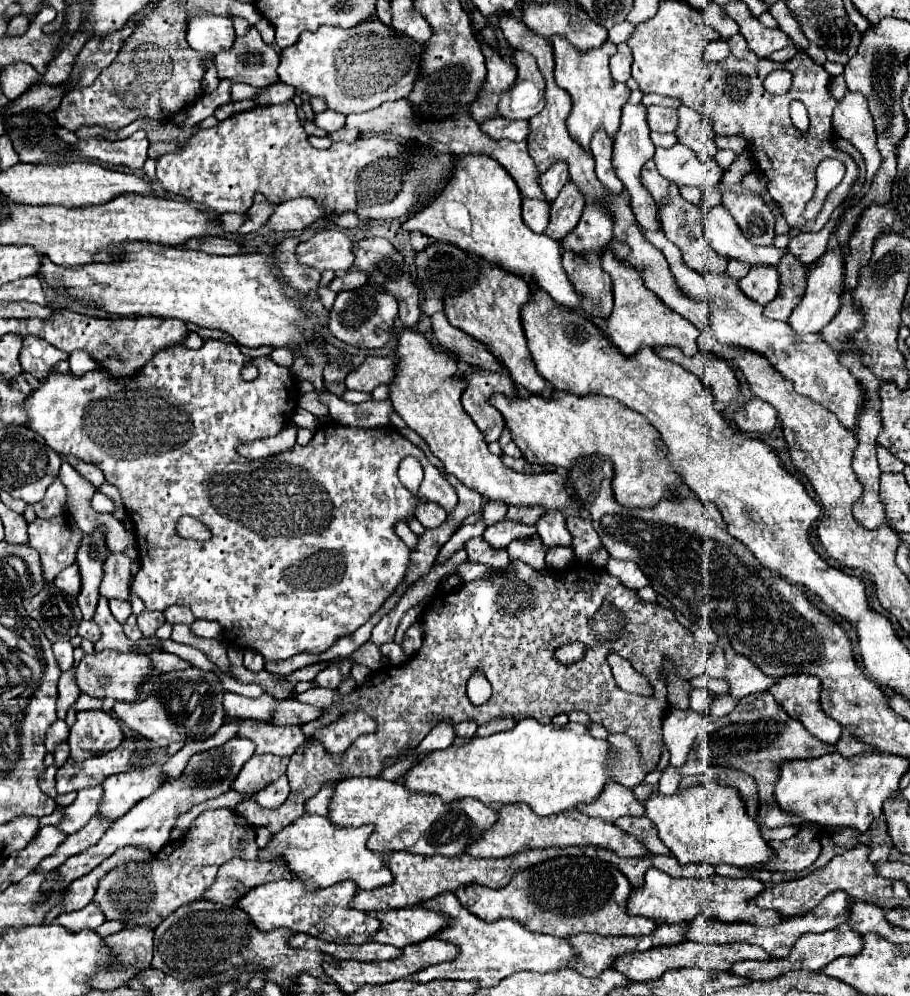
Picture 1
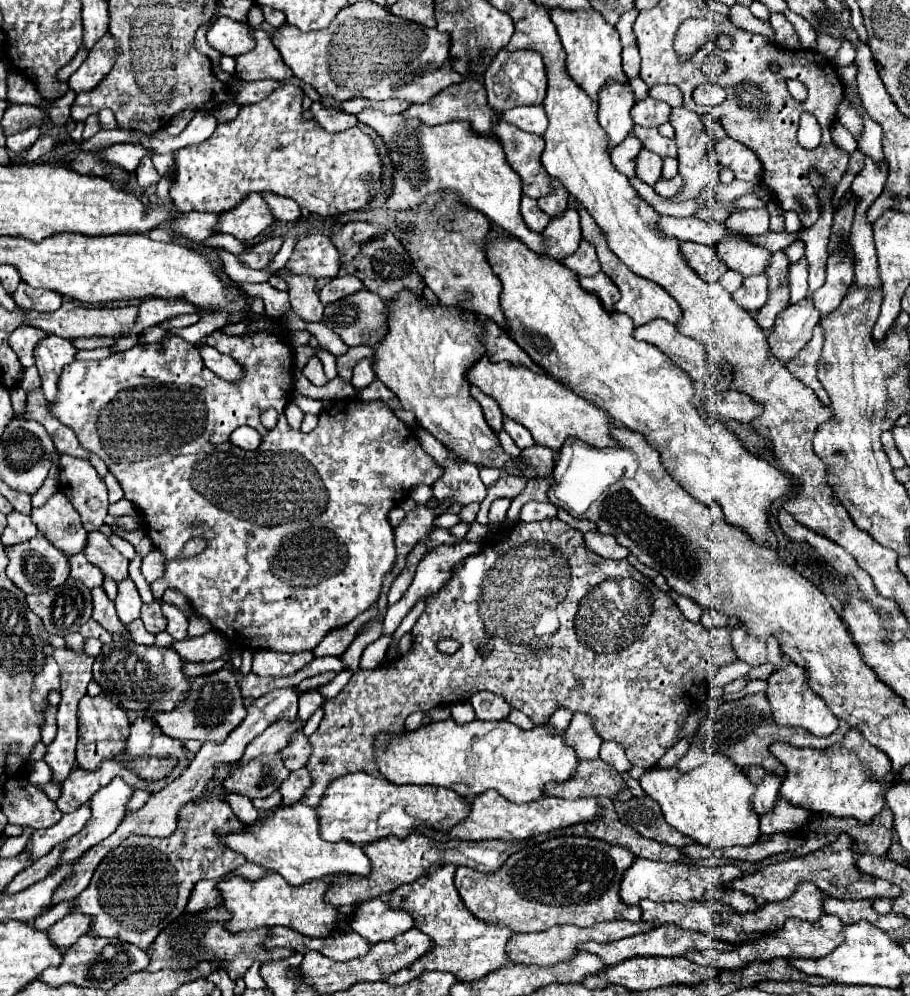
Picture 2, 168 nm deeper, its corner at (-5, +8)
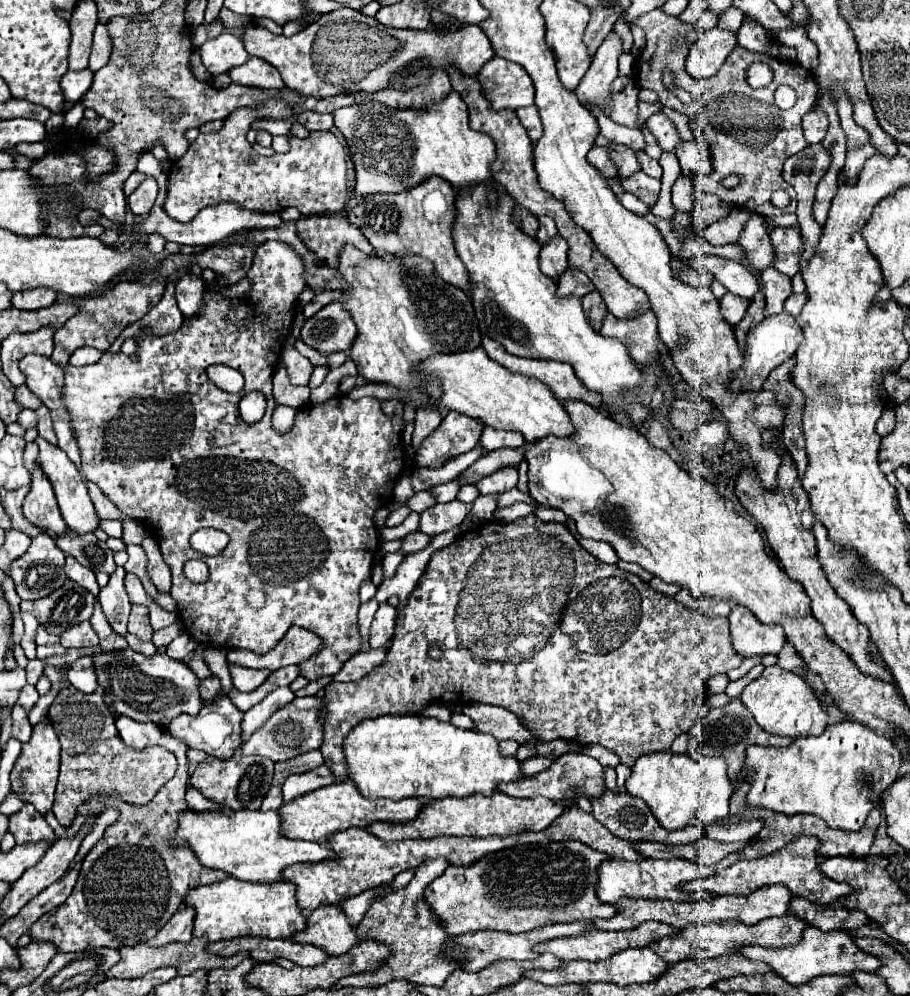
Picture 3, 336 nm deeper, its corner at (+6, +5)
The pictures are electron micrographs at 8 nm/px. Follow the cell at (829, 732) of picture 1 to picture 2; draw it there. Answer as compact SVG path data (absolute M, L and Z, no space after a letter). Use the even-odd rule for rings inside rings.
M788 663L786 667L774 671L768 677L768 701L772 705L772 713L776 715L778 723L790 725L790 727L804 727L810 733L818 735L818 737L828 737L838 729L838 719L828 711L828 707L824 707L824 701L810 691L808 683L806 683L806 669L794 663Z

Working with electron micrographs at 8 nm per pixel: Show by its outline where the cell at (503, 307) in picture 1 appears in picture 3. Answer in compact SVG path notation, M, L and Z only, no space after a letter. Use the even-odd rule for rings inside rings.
M433 176L433 178L427 178L427 182L421 182L421 186L415 186L413 190L405 190L401 194L371 194L371 196L361 198L361 202L357 202L347 212L347 220L363 232L363 236L369 240L369 244L375 248L377 254L403 254L405 256L405 254L413 252L421 258L431 260L435 264L437 274L447 284L453 284L461 290L469 290L465 266L463 266L461 258L457 256L453 238L451 238L451 224L455 220L453 202L455 202L455 192L449 186L449 182ZM433 190L443 192L443 196L449 204L445 216L437 222L429 222L423 214L423 198Z

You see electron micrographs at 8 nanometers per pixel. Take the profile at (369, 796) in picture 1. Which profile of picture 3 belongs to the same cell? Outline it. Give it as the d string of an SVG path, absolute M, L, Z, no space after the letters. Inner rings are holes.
M345 780L345 782L335 782L331 786L319 788L315 792L303 794L291 802L281 804L281 808L277 810L281 816L281 834L285 834L287 838L295 838L295 840L309 840L309 842L319 842L325 844L329 840L331 834L339 832L339 830L347 830L351 826L359 826L365 828L373 822L409 822L413 820L419 810L421 810L423 802L419 798L403 798L399 802L395 800L375 800L375 798L363 798L359 794L359 790L353 786L353 782Z

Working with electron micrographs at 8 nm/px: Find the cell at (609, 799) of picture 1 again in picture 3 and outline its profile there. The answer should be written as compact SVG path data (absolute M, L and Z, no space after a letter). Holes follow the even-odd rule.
M565 754L561 758L557 758L553 762L553 766L549 766L547 770L535 774L535 776L525 776L517 782L501 782L501 786L497 786L503 794L507 796L515 796L515 798L549 798L549 800L563 800L563 798L575 798L575 790L581 788L585 792L587 798L593 796L601 796L605 790L605 782L603 782L603 766L595 760L589 758L585 754Z

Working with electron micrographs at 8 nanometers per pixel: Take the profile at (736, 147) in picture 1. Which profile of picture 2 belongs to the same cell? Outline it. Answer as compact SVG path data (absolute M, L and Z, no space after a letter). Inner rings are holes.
M704 115L704 123L706 123L706 133L708 133L712 139L724 139L724 137L726 137L724 127L722 127L720 121L714 119L712 115Z

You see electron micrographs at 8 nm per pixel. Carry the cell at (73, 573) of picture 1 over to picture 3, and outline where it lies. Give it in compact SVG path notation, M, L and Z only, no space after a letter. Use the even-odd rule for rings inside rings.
M67 558L65 560L65 574L73 580L73 582L77 582L79 586L83 586L85 590L89 590L91 594L99 594L99 584L97 584L97 578L95 578L95 572L93 570L89 570L89 568L85 568L85 566L81 566L77 560L73 560L73 558Z

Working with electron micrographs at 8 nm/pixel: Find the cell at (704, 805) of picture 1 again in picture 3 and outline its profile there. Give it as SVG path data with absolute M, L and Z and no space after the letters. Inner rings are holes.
M671 750L639 756L625 782L625 790L631 796L643 798L667 830L685 828L691 822L699 822L701 826L723 822L729 816L729 798L735 792L723 758L703 758L703 762L695 762L689 754L673 754Z

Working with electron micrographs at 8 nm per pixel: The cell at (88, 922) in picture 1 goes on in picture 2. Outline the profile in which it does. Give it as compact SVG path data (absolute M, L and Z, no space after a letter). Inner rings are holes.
M68 913L64 919L56 921L50 929L48 935L52 935L52 939L56 939L56 943L60 943L60 947L72 947L80 935L88 933L92 925L92 915L84 915L84 913Z

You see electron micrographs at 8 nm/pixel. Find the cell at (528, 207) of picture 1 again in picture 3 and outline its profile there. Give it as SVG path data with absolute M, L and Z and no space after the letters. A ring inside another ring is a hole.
M517 206L517 208L515 208L515 216L517 216L517 218L519 218L519 222L521 222L521 230L523 230L525 234L529 234L531 238L535 238L537 230L539 230L537 216L533 216L531 212L527 212L527 210L525 210L525 208L521 208L521 206Z

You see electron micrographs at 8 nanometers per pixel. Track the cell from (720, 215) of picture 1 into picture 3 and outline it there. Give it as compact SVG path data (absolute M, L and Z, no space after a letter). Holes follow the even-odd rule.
M705 256L705 258L697 260L697 262L701 264L701 268L709 270L715 276L715 280L719 280L735 296L753 300L753 296L759 290L757 278L735 260L725 260L725 258L717 258L717 256Z

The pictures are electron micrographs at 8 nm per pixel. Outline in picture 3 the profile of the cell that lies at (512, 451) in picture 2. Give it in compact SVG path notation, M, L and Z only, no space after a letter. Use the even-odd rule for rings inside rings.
M477 445L473 450L455 457L455 460L449 460L441 468L419 468L413 470L411 474L411 484L415 492L421 490L431 490L439 484L447 484L453 478L457 478L461 472L466 470L471 464L475 463L482 455L481 445Z

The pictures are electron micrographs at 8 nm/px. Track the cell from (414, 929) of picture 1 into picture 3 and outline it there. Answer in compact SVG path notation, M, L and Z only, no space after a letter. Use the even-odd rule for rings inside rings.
M321 906L307 916L307 928L293 934L289 940L297 944L313 944L329 956L345 954L345 950L359 944L357 930L349 926L347 916L339 906Z

